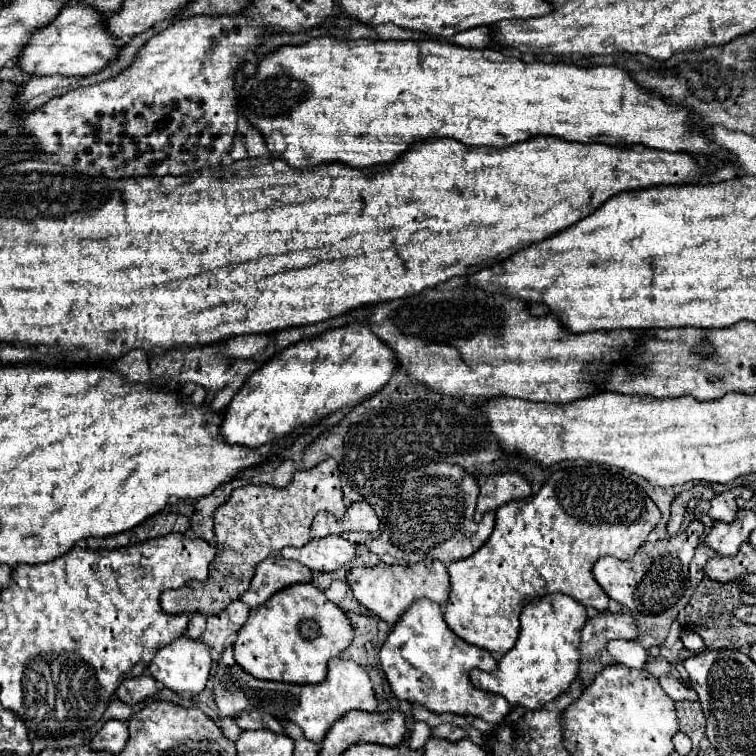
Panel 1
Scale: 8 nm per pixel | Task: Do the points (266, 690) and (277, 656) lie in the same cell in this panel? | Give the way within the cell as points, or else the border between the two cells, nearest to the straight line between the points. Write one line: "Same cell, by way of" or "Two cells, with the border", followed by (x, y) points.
Two cells, with the border (235, 659), (253, 677), (267, 681), (306, 685), (323, 682), (327, 678), (329, 661), (335, 657), (342, 656)

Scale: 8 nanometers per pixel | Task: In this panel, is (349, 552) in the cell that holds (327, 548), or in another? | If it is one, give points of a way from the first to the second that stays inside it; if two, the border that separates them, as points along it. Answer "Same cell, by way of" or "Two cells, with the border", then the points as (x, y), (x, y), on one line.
Same cell, by way of (338, 552)

